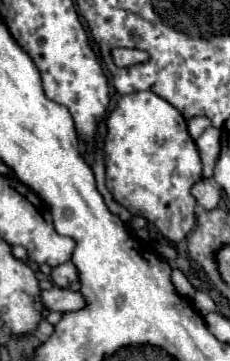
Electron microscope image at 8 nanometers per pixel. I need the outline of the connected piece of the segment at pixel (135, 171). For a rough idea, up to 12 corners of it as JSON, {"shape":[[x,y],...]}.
{"shape":[[152,91],[108,115],[106,187],[172,241],[202,177],[186,119]]}

